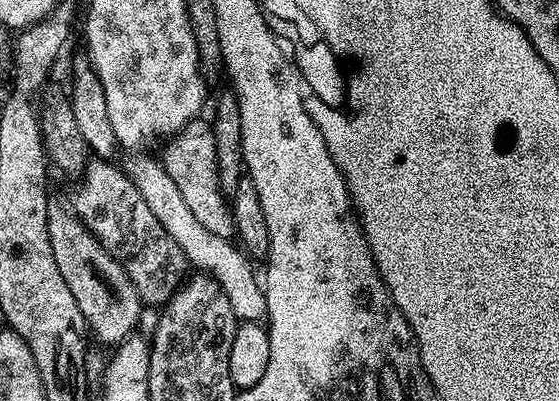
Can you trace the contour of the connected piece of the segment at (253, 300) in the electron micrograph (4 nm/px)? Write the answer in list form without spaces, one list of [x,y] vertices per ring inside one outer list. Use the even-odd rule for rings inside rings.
[[[136,151],[131,154],[128,162],[123,162],[122,168],[128,174],[129,179],[138,187],[142,195],[142,203],[150,207],[150,212],[166,227],[166,235],[178,243],[178,247],[184,253],[189,266],[193,270],[206,273],[220,284],[222,291],[226,291],[226,299],[230,299],[230,307],[234,307],[234,315],[237,322],[246,321],[263,322],[268,308],[262,288],[261,278],[252,270],[253,262],[231,240],[220,235],[214,235],[214,231],[206,231],[202,223],[198,223],[197,217],[191,213],[190,207],[178,191],[178,183],[166,175],[163,164],[159,160],[154,161],[147,157],[147,152]]]

